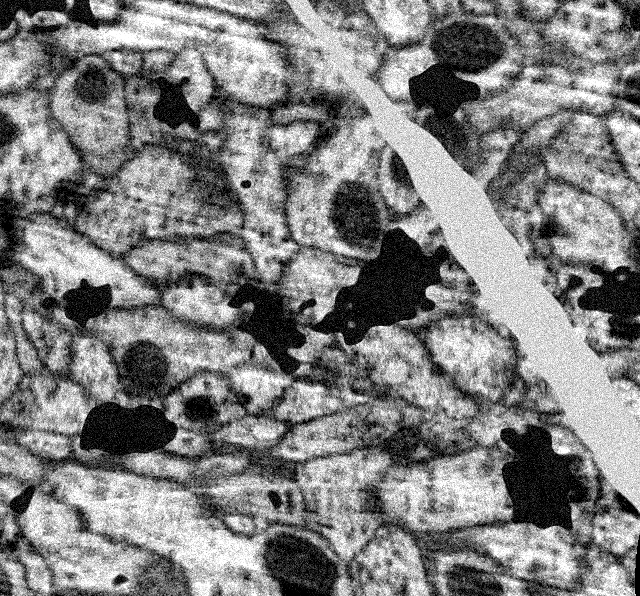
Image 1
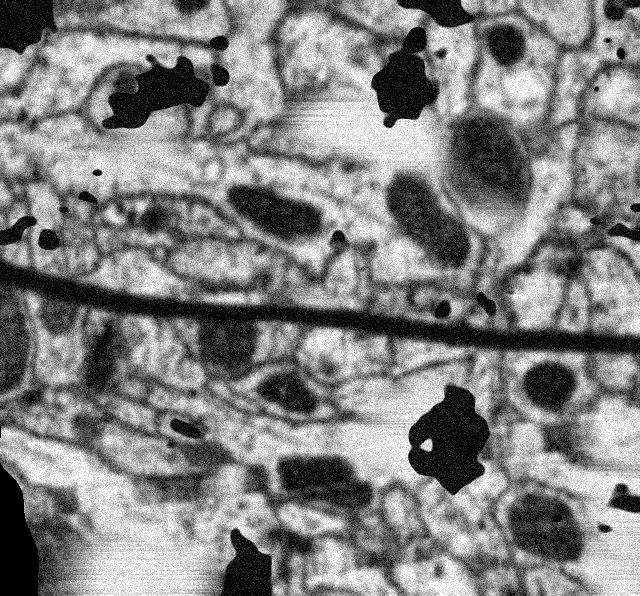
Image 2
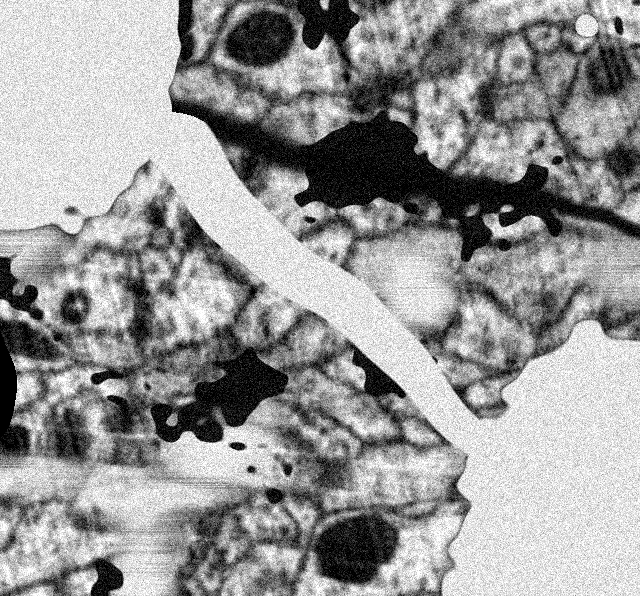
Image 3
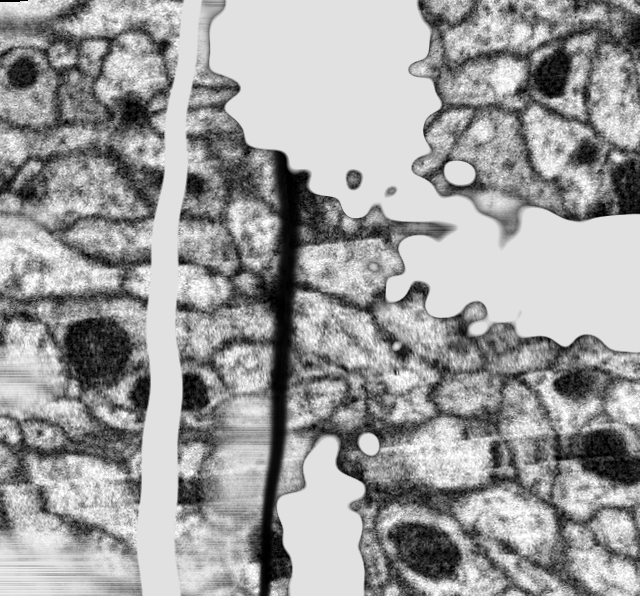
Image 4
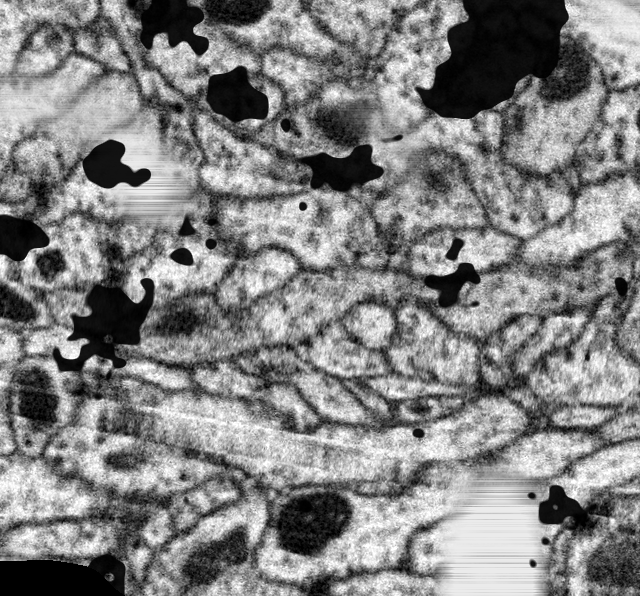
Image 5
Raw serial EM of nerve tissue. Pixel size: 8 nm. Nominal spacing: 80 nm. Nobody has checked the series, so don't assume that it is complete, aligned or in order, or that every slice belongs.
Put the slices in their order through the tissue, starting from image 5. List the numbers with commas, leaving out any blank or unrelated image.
5, 3, 1, 4, 2

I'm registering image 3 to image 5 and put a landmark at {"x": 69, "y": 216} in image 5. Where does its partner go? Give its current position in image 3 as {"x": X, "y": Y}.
{"x": 93, "y": 249}

